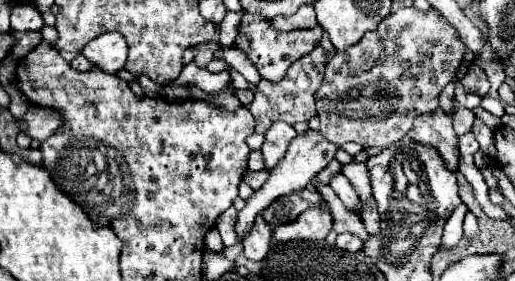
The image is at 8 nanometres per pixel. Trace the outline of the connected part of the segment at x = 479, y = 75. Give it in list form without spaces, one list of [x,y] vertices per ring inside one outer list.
[[[470,65],[466,77],[464,77],[460,83],[464,85],[466,91],[476,93],[476,95],[480,95],[480,97],[488,95],[488,91],[490,91],[490,83],[488,83],[484,71],[482,71],[478,65]]]

